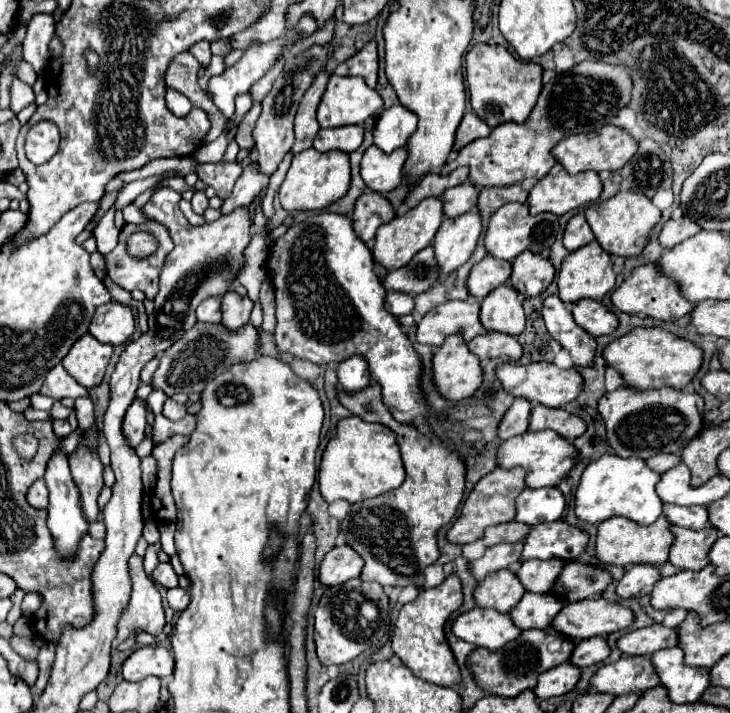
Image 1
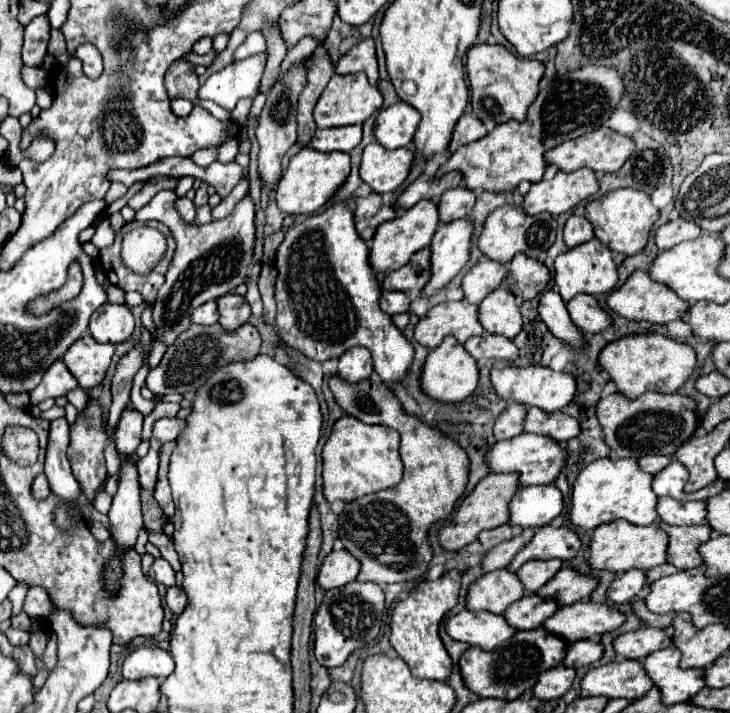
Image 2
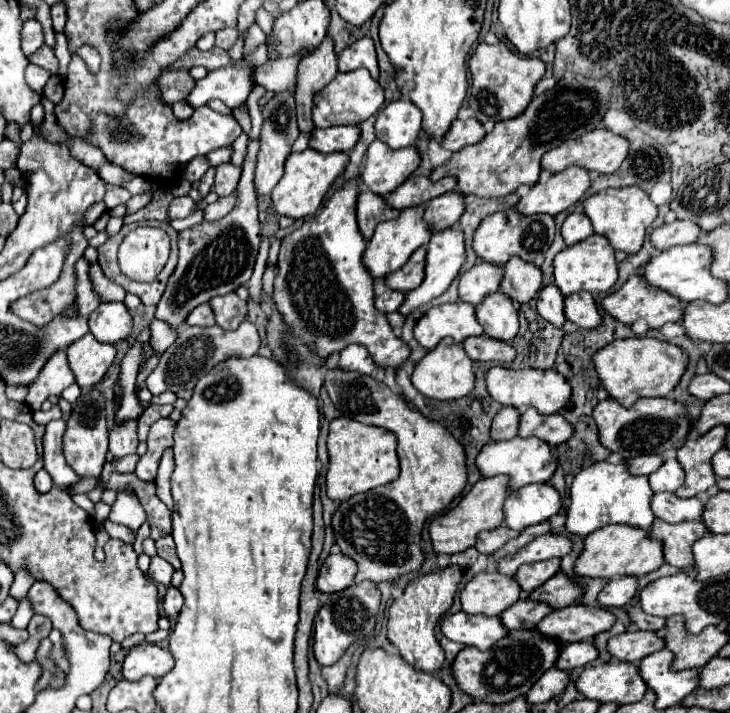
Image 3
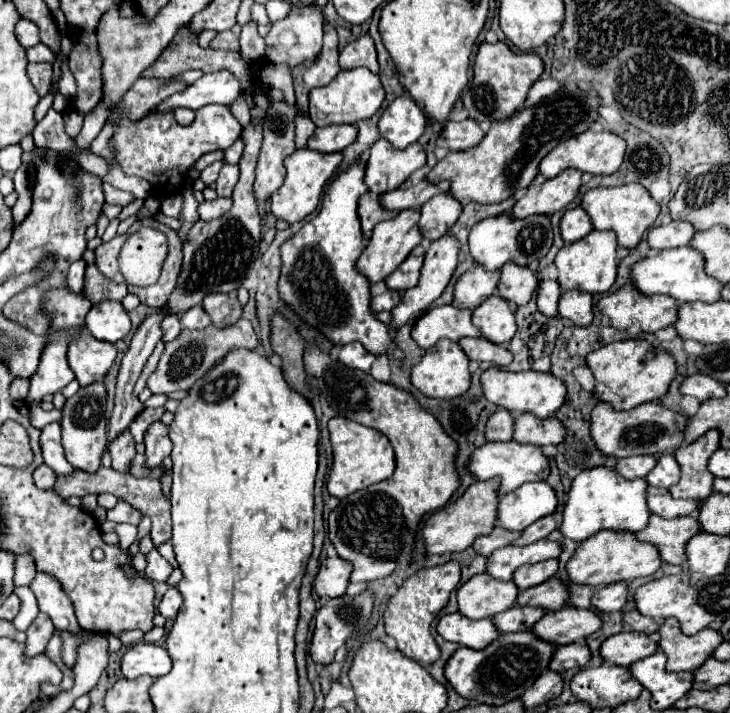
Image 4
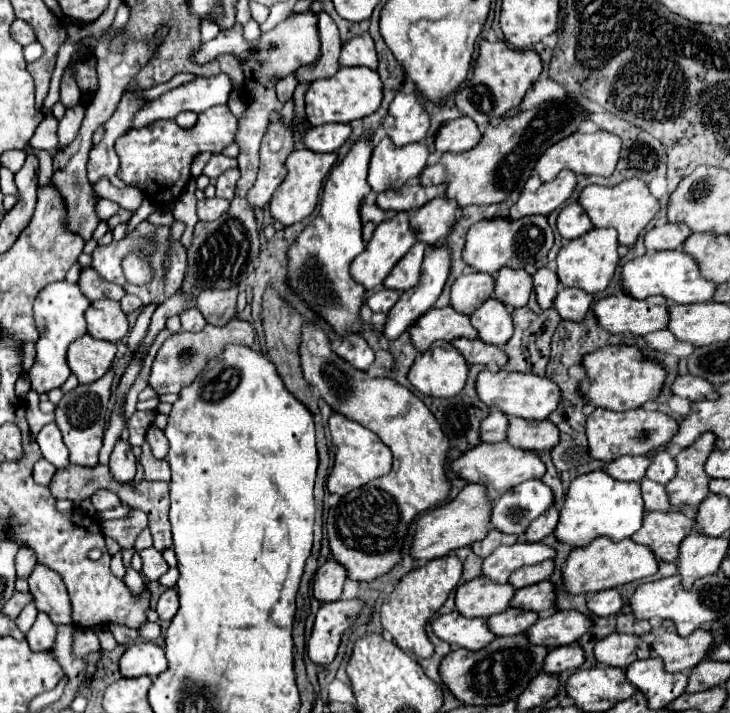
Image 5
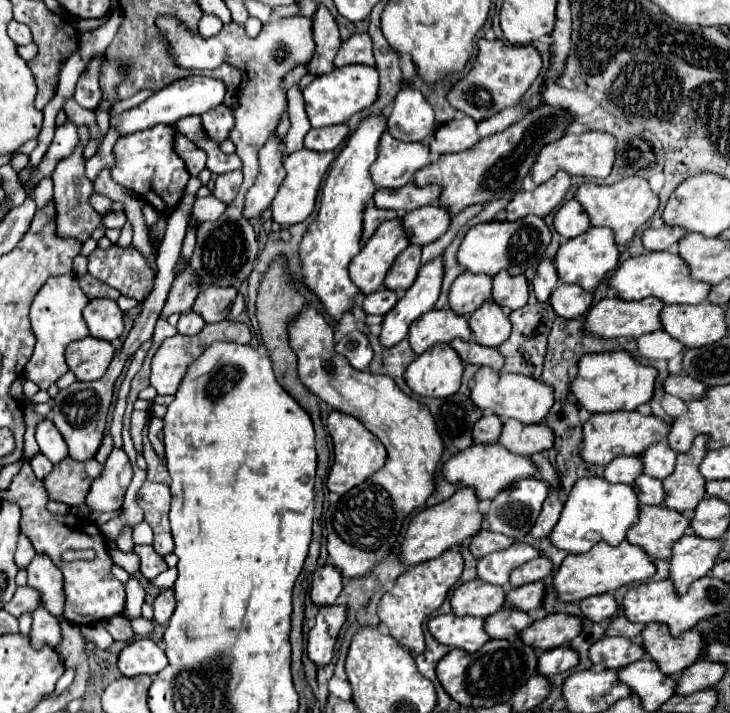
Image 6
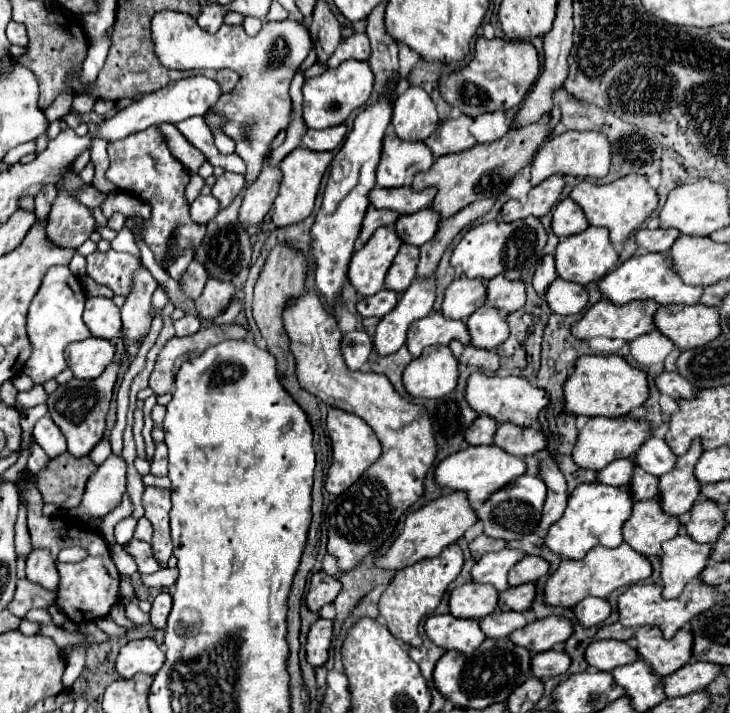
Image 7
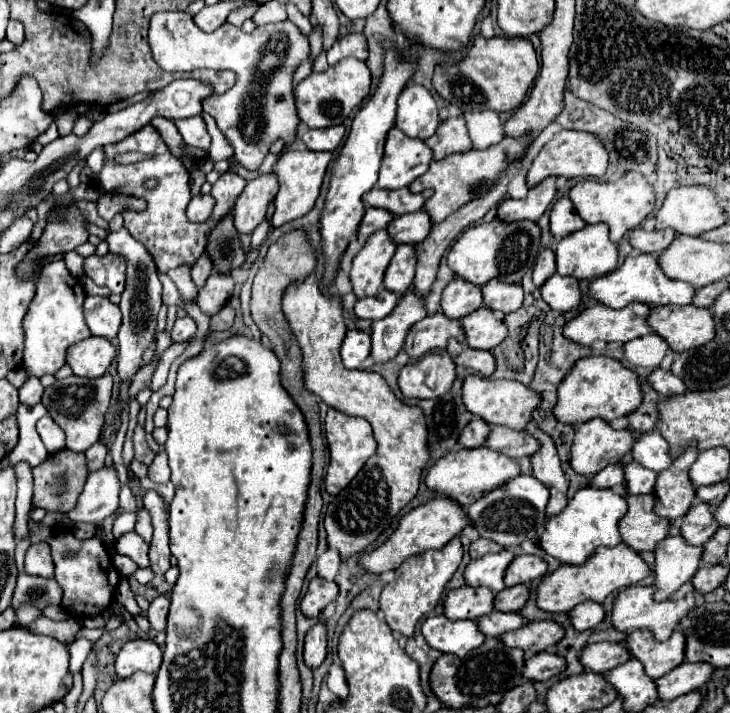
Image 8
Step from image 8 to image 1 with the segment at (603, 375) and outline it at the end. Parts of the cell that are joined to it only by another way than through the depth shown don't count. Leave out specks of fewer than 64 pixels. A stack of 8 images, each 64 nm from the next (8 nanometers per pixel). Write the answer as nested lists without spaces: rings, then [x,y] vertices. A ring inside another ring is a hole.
[[[634,328],[622,338],[616,338],[608,348],[604,350],[604,358],[608,366],[622,372],[624,382],[634,388],[660,388],[660,386],[676,386],[686,388],[694,374],[702,366],[702,348],[694,342],[676,336],[664,328]]]

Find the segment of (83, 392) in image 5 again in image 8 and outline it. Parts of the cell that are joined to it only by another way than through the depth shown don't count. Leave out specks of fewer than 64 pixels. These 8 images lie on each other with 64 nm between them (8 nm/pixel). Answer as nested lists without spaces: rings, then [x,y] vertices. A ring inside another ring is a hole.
[[[104,374],[100,378],[78,378],[70,376],[64,380],[56,380],[54,386],[44,390],[42,402],[52,416],[52,420],[64,430],[66,434],[66,448],[72,452],[86,452],[92,444],[100,440],[104,414],[110,404],[112,394],[112,376]]]

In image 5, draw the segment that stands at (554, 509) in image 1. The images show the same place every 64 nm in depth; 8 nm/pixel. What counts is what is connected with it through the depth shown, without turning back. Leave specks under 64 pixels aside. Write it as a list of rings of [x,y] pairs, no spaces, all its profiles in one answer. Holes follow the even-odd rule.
[[[528,480],[506,492],[492,506],[492,526],[506,534],[522,536],[532,520],[554,504],[550,486],[542,480]]]

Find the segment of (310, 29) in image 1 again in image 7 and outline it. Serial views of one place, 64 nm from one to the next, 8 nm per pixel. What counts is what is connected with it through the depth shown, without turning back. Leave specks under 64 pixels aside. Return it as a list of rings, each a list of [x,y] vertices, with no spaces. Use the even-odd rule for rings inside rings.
[[[196,76],[196,78],[184,78],[184,80],[176,80],[172,84],[168,84],[162,90],[156,90],[152,94],[146,94],[140,102],[132,102],[130,106],[126,106],[124,110],[120,110],[116,116],[104,120],[98,126],[98,136],[114,142],[114,140],[122,140],[134,132],[142,132],[150,126],[160,126],[164,122],[168,124],[178,124],[190,116],[204,116],[214,104],[216,100],[222,96],[220,84],[212,78],[204,78],[204,76]]]

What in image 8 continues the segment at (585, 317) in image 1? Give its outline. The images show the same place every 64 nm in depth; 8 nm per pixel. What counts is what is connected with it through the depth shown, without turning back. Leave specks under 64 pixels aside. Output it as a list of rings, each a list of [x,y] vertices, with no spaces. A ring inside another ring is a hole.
[[[554,274],[540,288],[540,292],[542,292],[542,298],[548,302],[548,306],[552,310],[558,310],[558,312],[570,312],[570,310],[578,308],[580,300],[582,300],[578,280],[572,280],[570,276]]]

